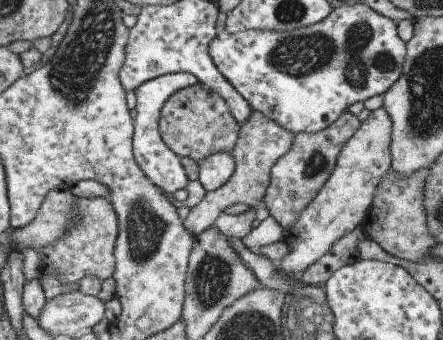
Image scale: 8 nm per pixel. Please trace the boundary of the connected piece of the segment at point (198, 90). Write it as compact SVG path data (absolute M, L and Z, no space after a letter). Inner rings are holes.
M198 82L192 86L173 92L162 105L157 118L157 131L163 143L177 156L188 156L198 162L204 156L218 153L220 150L231 150L235 144L239 124L230 114L229 106L220 98L219 94L211 91L206 85Z

